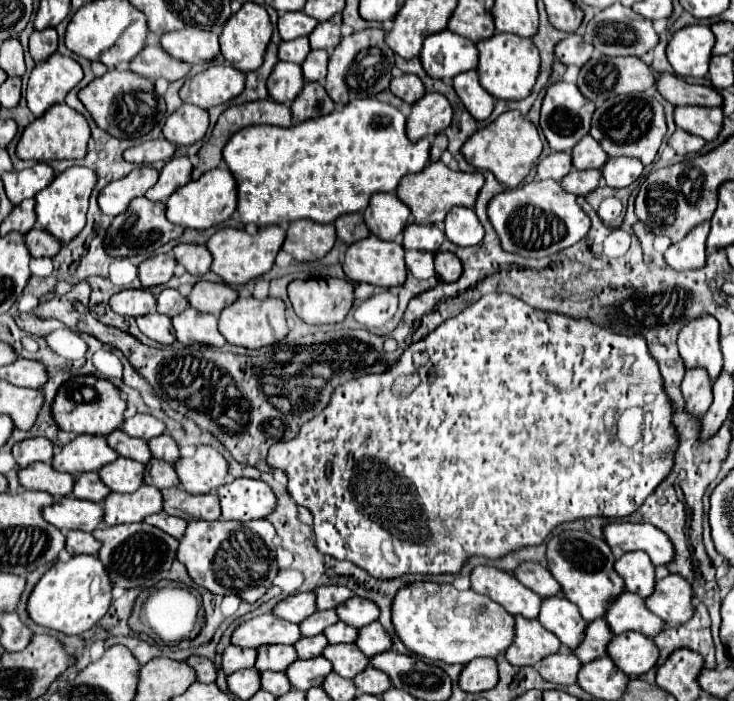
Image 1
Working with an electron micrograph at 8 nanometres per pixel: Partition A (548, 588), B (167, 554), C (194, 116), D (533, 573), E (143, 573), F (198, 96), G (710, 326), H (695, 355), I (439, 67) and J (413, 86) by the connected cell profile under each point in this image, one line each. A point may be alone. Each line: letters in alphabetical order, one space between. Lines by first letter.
A D
B E
C
F
G H
I
J

